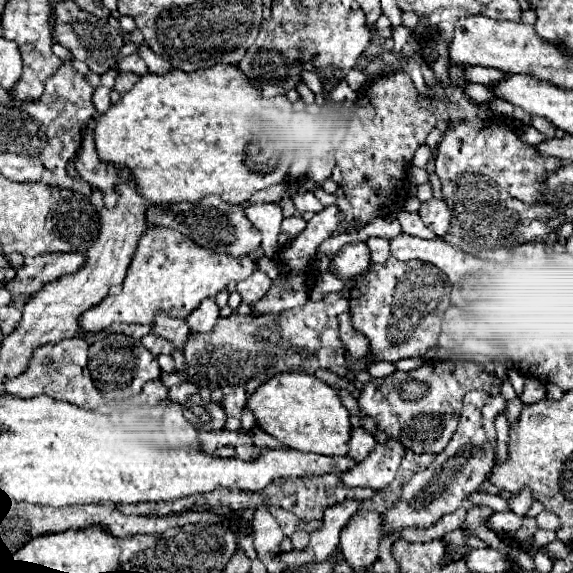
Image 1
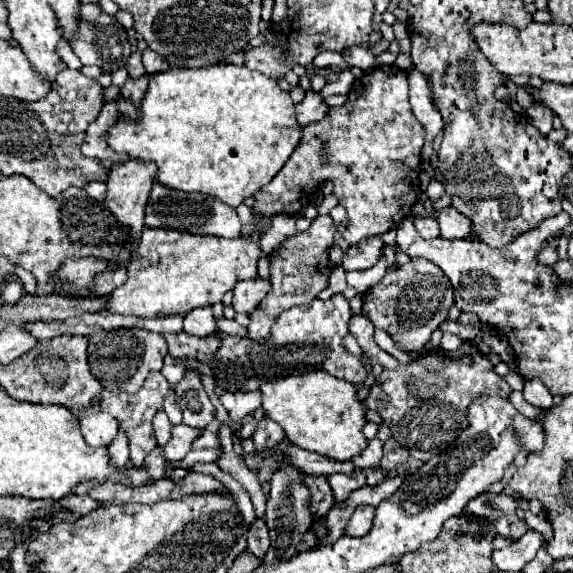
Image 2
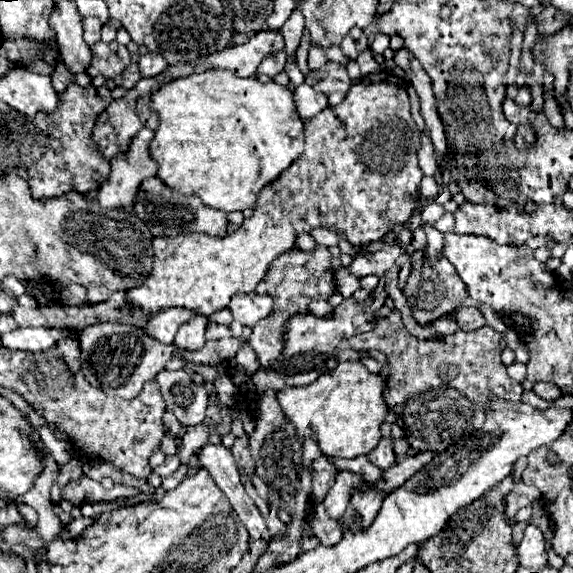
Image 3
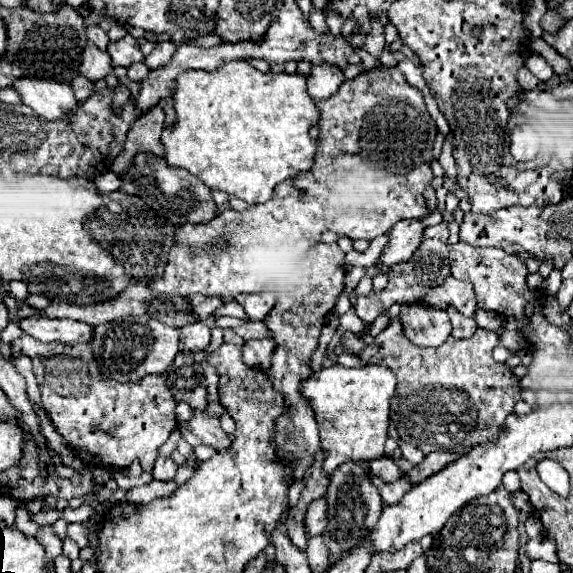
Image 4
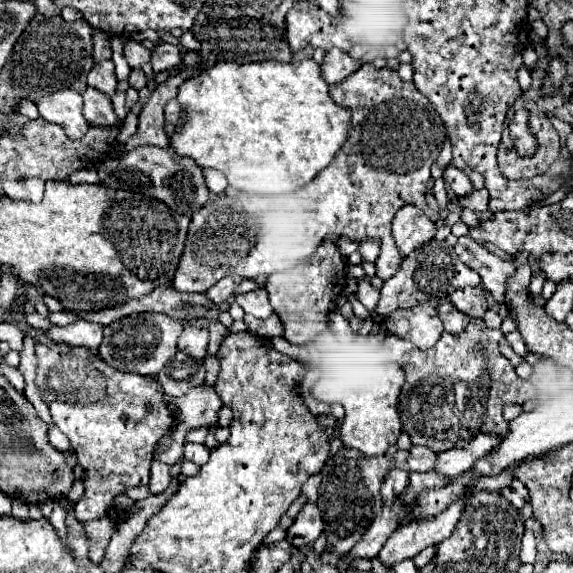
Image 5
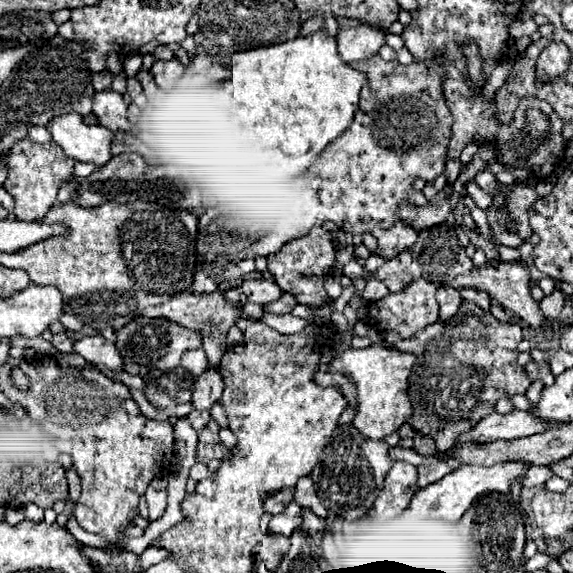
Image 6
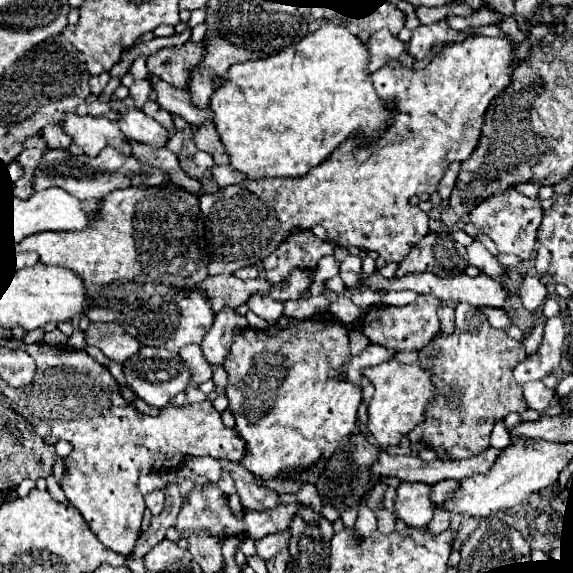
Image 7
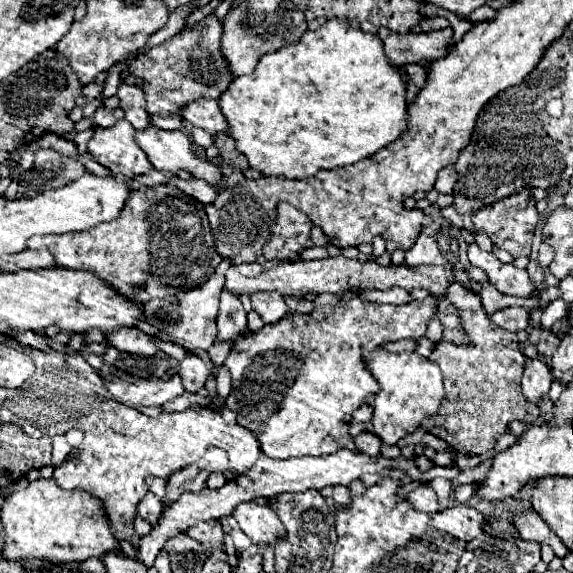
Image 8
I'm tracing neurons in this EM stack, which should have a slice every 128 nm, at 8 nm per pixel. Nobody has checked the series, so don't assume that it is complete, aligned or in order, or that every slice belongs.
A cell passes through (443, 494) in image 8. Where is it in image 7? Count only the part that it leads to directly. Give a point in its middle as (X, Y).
(441, 523)

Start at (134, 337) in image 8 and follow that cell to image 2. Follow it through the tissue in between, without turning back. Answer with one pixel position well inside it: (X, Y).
(12, 342)

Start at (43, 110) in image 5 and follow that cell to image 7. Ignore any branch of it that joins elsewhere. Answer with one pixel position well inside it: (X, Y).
(92, 134)

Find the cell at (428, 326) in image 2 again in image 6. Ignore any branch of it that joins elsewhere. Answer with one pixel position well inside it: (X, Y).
(479, 297)

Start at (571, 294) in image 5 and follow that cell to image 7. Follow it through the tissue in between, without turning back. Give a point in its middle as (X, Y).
(551, 350)

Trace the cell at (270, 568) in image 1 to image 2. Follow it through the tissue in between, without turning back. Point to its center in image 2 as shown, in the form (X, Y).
(232, 464)

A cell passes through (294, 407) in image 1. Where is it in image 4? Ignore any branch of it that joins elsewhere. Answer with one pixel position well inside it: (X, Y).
(351, 405)

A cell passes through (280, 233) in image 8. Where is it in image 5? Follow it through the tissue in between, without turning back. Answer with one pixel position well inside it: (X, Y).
(303, 298)

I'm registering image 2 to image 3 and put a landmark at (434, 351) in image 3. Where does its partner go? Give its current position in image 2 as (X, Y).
(429, 358)

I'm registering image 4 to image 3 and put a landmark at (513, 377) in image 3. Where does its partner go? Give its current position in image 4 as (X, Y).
(508, 384)

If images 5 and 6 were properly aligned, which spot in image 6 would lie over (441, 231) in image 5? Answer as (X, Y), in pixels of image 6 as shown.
(440, 218)

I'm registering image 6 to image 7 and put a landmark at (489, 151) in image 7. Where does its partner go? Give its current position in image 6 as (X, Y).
(488, 138)

